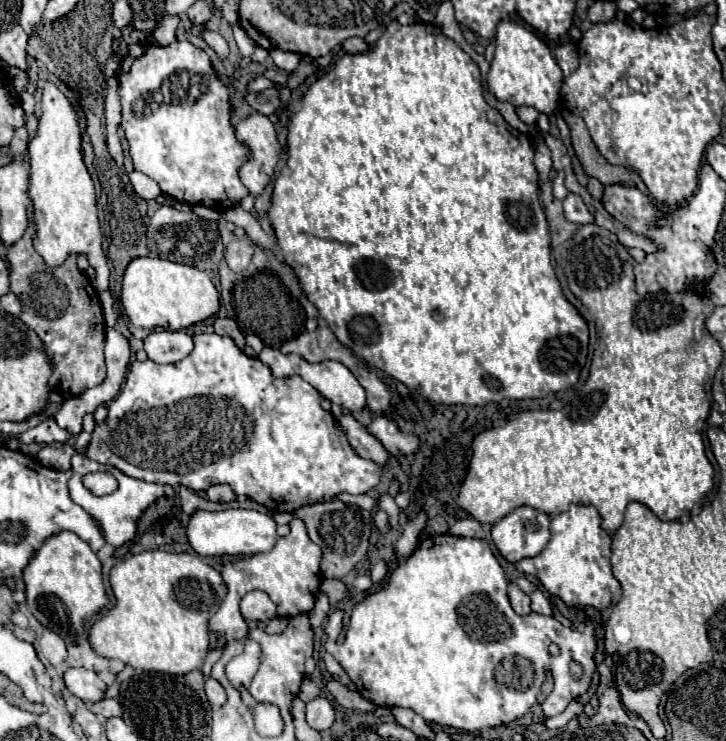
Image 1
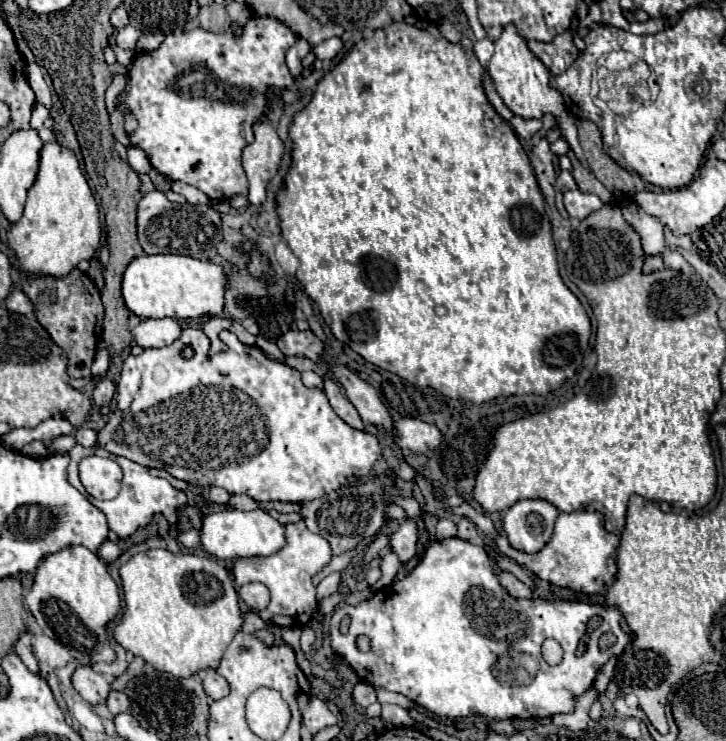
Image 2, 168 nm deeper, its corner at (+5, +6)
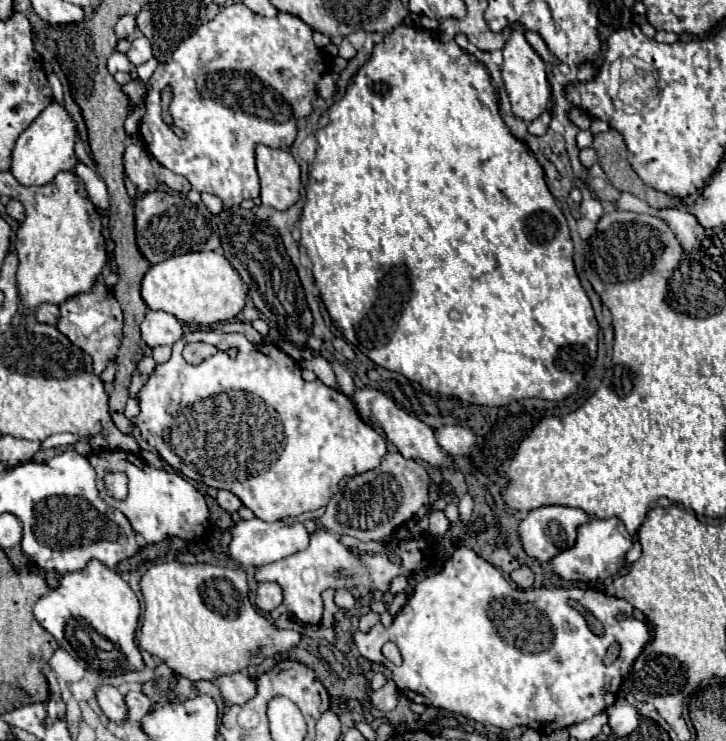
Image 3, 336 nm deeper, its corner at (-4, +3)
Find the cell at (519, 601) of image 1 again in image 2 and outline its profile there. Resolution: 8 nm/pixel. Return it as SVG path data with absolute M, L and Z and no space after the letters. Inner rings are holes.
M500 572L500 584L508 590L510 596L514 598L532 598L532 592L526 584L522 584L514 574L510 572Z

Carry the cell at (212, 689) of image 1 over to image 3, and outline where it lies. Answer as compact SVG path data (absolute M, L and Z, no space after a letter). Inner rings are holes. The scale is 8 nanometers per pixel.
M245 673L235 675L221 675L215 685L221 689L221 695L227 705L245 705L249 699L257 695L255 681L249 679Z

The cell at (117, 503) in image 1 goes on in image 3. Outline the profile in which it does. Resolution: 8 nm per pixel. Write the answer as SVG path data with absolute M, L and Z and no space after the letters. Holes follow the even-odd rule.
M107 449L95 451L89 455L89 461L95 467L100 497L107 505L121 509L129 517L133 529L145 539L145 543L159 543L165 537L179 537L187 541L205 537L209 529L209 511L205 505L205 497L179 473L165 471L165 469L153 469L145 465L139 455L125 453L125 451L107 451ZM116 470L127 475L129 493L127 493L127 499L123 501L113 499L105 493L104 476L107 472Z

